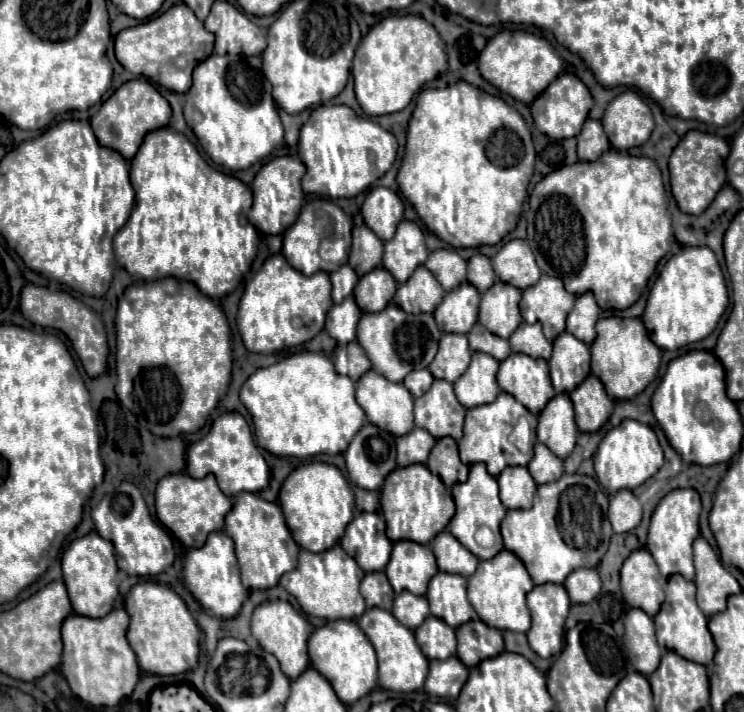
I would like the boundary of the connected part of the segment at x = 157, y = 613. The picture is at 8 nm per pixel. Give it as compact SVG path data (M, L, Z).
M150 580L138 582L126 594L124 606L130 616L128 642L138 656L140 670L158 676L174 676L188 672L198 664L200 628L184 600L170 586Z

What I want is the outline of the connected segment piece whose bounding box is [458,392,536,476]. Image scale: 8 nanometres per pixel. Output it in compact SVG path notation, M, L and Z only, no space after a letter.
M500 392L498 398L490 404L482 404L482 406L474 406L466 412L466 422L464 422L464 436L462 440L458 440L458 448L460 448L460 460L464 464L476 464L476 462L484 462L488 472L492 476L498 476L506 466L526 466L530 462L530 454L520 452L510 440L508 436L512 434L514 424L518 422L520 416L526 416L530 424L536 424L536 416L524 408L514 396Z

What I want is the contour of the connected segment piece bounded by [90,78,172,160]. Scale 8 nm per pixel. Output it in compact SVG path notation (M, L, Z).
M128 80L122 84L98 110L94 118L90 118L92 130L102 146L118 150L126 160L132 160L132 156L138 152L144 136L156 128L168 126L172 116L168 100L146 80Z

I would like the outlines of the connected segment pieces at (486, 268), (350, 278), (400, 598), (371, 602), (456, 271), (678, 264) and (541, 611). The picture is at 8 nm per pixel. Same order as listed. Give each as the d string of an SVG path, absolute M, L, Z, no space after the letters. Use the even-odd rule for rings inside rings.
M476 254L468 260L468 282L482 294L494 284L494 270L488 256Z
M348 264L340 266L336 272L330 272L330 282L332 282L332 300L338 304L340 300L344 300L344 296L352 294L352 288L356 286L356 272L352 272L352 268Z
M402 592L396 596L394 600L394 608L392 614L406 626L416 630L424 618L430 614L428 612L428 600L426 596L416 596L412 592Z
M368 572L360 584L360 592L366 600L366 608L392 608L394 592L384 572Z
M442 248L430 252L424 266L436 276L436 280L442 284L446 292L450 292L466 280L466 260L458 256L454 250Z
M686 246L686 248L682 248L680 254L674 254L664 264L662 272L658 274L656 284L650 290L650 296L648 296L644 314L642 314L642 322L650 334L650 340L658 348L674 350L674 348L680 348L680 346L706 338L716 328L726 306L728 306L728 288L726 288L726 280L724 280L724 274L720 270L720 264L718 264L714 252L706 246Z
M540 584L528 592L532 628L528 630L530 648L550 658L560 654L564 644L564 622L570 610L570 598L562 584Z

